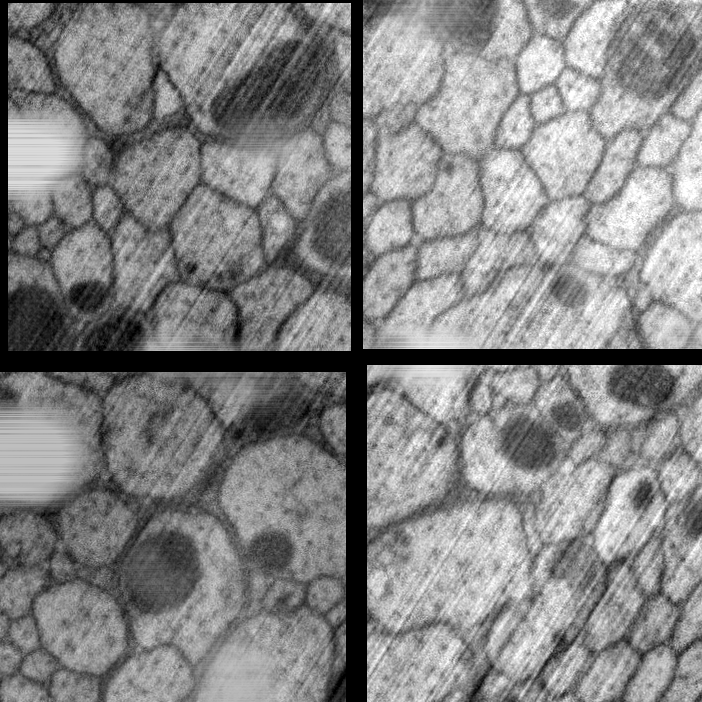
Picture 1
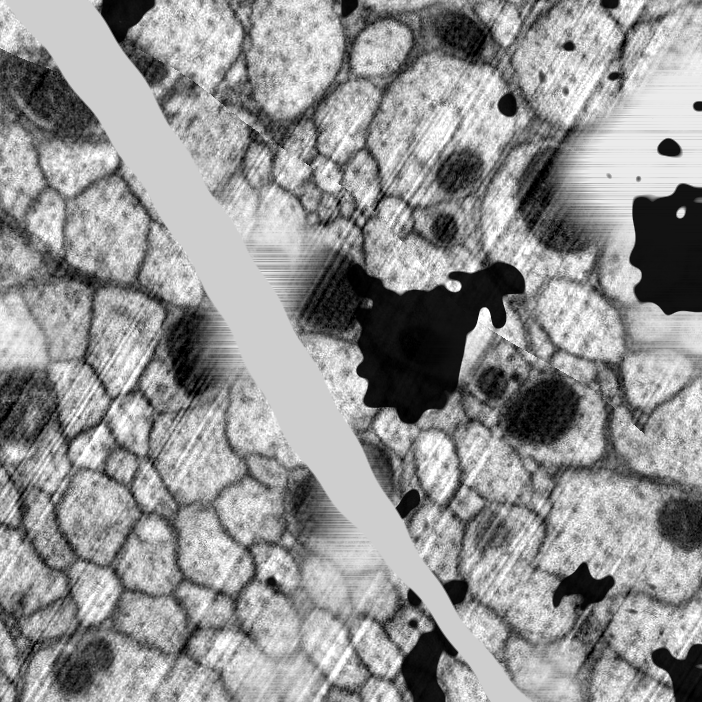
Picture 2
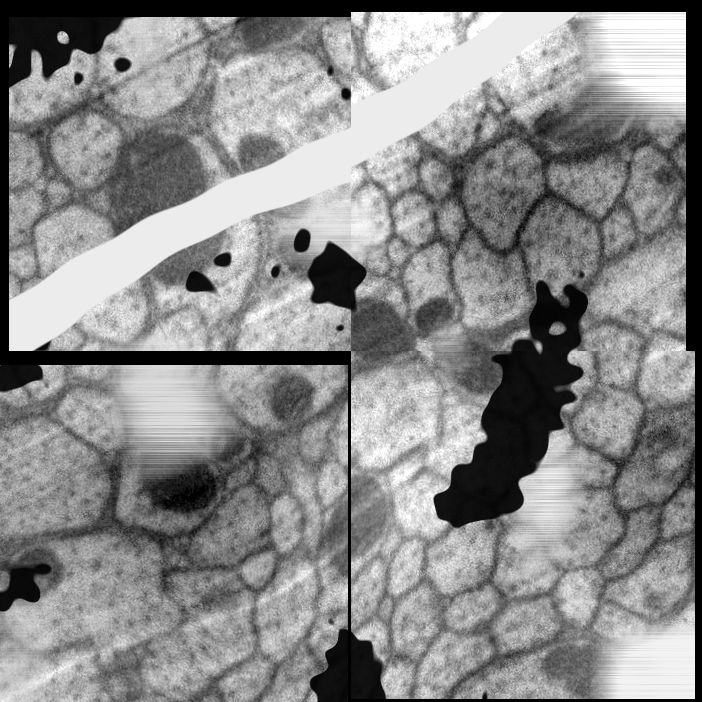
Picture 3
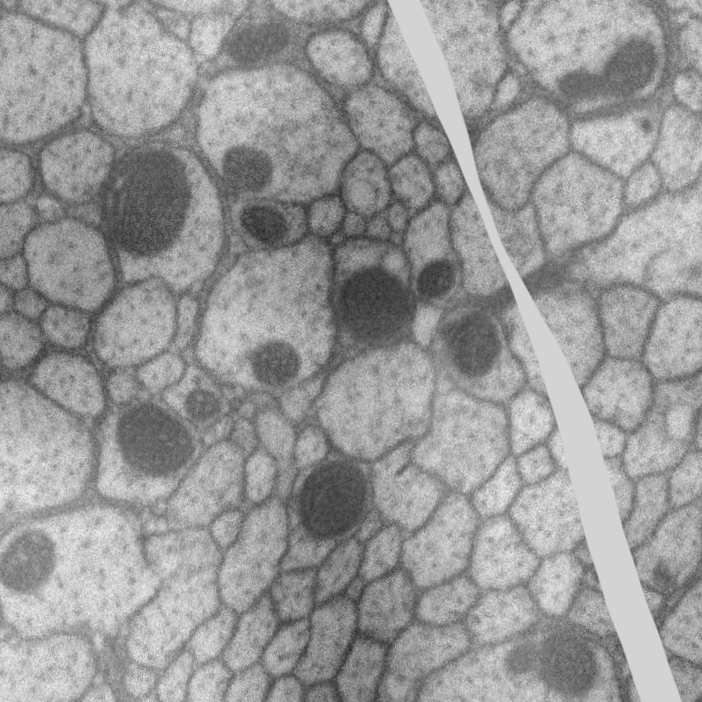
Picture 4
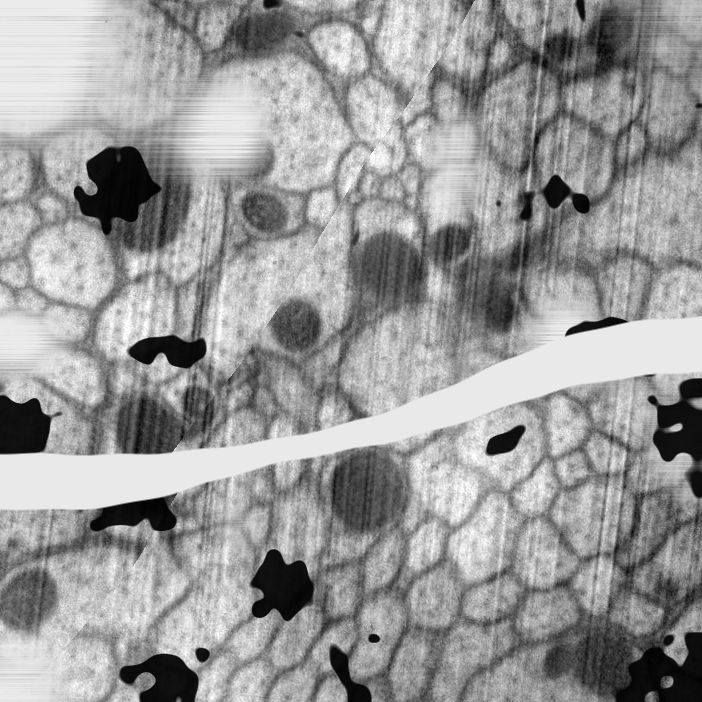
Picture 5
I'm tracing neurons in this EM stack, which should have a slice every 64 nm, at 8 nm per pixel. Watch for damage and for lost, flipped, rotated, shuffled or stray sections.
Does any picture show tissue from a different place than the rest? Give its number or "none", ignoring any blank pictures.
none

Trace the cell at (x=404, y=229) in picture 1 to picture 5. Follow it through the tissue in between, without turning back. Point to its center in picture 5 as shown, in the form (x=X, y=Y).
(x=427, y=546)

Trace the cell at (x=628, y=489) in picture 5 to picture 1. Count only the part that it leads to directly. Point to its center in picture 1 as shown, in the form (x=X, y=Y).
(x=565, y=152)

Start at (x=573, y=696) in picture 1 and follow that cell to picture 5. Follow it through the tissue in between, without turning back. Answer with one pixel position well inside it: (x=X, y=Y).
(x=248, y=699)

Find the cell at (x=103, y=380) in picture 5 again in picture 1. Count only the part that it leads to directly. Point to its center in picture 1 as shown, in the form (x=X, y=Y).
(x=443, y=392)

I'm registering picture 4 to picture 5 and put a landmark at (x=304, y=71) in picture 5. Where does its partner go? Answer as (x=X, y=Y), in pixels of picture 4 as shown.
(x=301, y=81)

